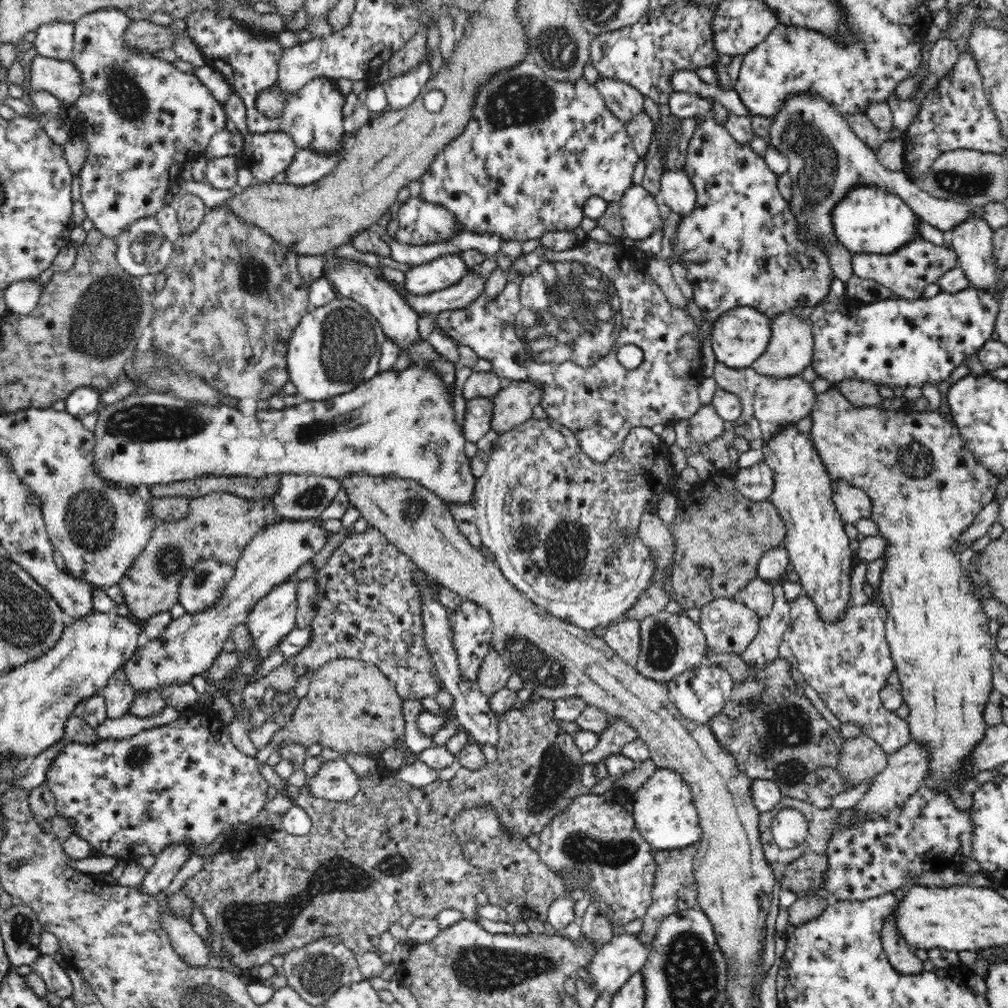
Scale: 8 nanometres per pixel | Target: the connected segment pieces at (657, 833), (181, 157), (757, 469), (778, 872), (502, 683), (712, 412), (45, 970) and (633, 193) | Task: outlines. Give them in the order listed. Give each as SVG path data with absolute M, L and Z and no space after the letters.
M666 767L657 768L633 793L633 819L636 828L653 850L676 850L698 844L703 834L691 788L680 773Z
M100 8L100 10L84 14L73 24L75 42L73 48L74 60L72 62L75 69L80 73L81 80L83 80L81 82L83 89L81 95L74 102L78 115L72 120L71 125L74 127L70 128L70 134L81 135L87 150L86 160L79 170L81 202L86 218L92 221L93 228L99 230L108 238L122 234L132 222L139 218L155 216L164 206L164 197L169 194L169 190L176 180L174 176L180 174L179 168L186 160L190 160L190 156L196 156L198 152L204 154L213 134L225 129L227 118L223 105L214 99L210 90L200 82L194 73L186 73L176 69L171 62L157 58L153 52L130 52L124 41L124 30L128 28L130 22L130 18L119 8Z
M759 462L750 468L740 468L740 472L732 476L736 490L748 500L765 501L770 498L773 486L773 471L765 462Z
M810 853L790 863L770 863L770 867L782 890L804 895L808 890L818 890L824 886L828 863L825 855Z
M492 648L488 650L488 654L480 663L477 686L482 694L491 697L495 692L506 687L511 675L508 665L502 660L500 654Z
M712 404L700 406L698 412L689 420L688 432L692 438L691 441L697 443L698 446L707 446L725 432L724 421L721 420Z
M41 954L32 964L32 968L43 978L47 990L63 1000L73 996L73 982L66 969L54 961L53 955Z
M641 185L626 190L618 203L625 242L646 240L663 226L654 195Z

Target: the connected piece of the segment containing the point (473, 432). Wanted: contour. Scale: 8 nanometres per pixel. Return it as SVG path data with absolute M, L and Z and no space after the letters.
M492 398L466 401L462 433L467 442L476 443L492 428L494 402Z

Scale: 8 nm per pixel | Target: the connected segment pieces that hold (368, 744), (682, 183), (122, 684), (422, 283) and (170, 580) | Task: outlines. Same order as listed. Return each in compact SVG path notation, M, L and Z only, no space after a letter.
M334 658L334 660L331 660L330 662L326 662L326 664L324 664L319 670L316 670L311 677L311 681L310 681L310 685L309 685L309 690L307 692L307 695L302 698L297 706L297 708L294 710L294 716L292 716L292 718L290 718L290 720L288 720L288 722L286 722L286 726L282 726L282 728L280 728L280 730L276 730L276 732L271 735L270 738L270 742L271 745L274 748L274 752L281 752L284 754L284 751L282 751L281 746L284 743L287 742L292 742L292 743L296 743L296 744L300 744L302 746L305 746L305 748L308 748L310 745L312 744L316 744L319 743L321 744L324 748L328 747L328 748L332 748L334 750L336 750L336 752L338 752L338 754L340 754L340 756L345 756L344 754L347 752L354 752L356 754L362 755L362 756L367 756L368 758L373 758L375 760L377 760L378 762L380 762L381 759L381 754L384 752L384 750L386 750L386 748L388 748L388 746L393 746L396 749L399 749L399 747L396 745L396 741L398 739L402 739L403 740L403 745L405 745L407 753L403 754L403 756L405 756L406 759L412 759L414 757L414 753L406 746L405 742L404 742L404 717L402 715L402 703L404 700L402 700L402 698L400 698L400 695L397 693L397 690L395 688L393 688L393 684L391 682L388 682L388 679L386 679L386 677L384 677L384 674L382 674L382 671L380 671L380 669L378 669L378 666L370 663L370 662L364 662L363 660L354 660L353 658Z
M684 169L663 171L660 181L659 193L666 206L671 208L674 218L690 216L696 208L696 190Z
M124 667L118 668L116 673L108 679L100 694L105 700L108 718L122 717L124 712L129 714L129 708L134 700L135 692L132 685L128 683Z
M444 255L412 266L405 272L403 285L409 294L430 294L456 284L468 274L467 264L456 255Z
M214 492L190 498L190 512L180 520L158 525L152 532L152 537L144 550L134 559L119 582L123 592L123 602L130 608L129 616L135 621L143 623L155 614L169 612L172 606L178 602L180 581L195 562L200 559L214 559L235 568L237 560L250 540L260 533L260 530L282 522L282 520L286 520L286 518L278 516L273 511L271 501L268 500L253 501L228 492Z

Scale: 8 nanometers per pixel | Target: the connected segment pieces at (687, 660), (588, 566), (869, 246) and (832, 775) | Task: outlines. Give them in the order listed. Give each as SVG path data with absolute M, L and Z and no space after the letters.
M664 610L648 615L640 621L639 633L641 647L635 668L645 678L667 683L685 671L706 663L705 634L685 612L673 614Z
M548 417L545 420L530 418L508 433L503 433L498 439L498 443L488 454L489 458L486 461L485 474L477 479L472 498L463 505L446 502L449 505L451 515L456 521L467 521L478 527L482 543L486 548L489 548L492 556L494 556L495 565L502 571L508 582L516 590L525 594L530 602L533 602L542 610L552 613L560 620L583 629L592 630L597 626L608 627L610 624L614 624L621 617L621 614L625 614L634 602L637 601L638 595L642 594L653 581L655 558L653 558L650 549L642 543L638 531L642 514L657 510L658 494L668 490L675 491L676 472L671 464L670 448L650 428L638 426L630 430L618 453L615 453L607 462L596 463L582 451L582 446L578 445L578 439L572 435L570 429Z
M856 186L831 210L831 221L838 242L852 254L890 254L911 238L920 237L915 228L919 216L896 194L876 186Z
M778 656L776 660L764 664L764 669L756 669L747 664L753 675L743 683L735 683L726 706L709 722L714 736L720 746L732 755L737 762L737 769L745 772L752 779L762 779L778 785L782 797L806 801L816 808L832 807L832 798L841 792L855 787L848 785L844 777L838 773L840 752L844 738L822 717L792 679L793 665L785 658Z

